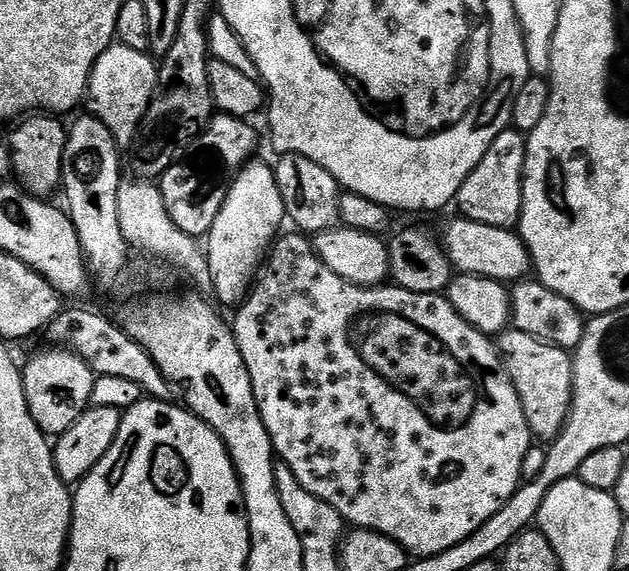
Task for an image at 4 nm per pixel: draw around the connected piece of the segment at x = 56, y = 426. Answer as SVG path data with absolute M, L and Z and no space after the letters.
M47 348L51 350L43 350L40 354L35 354L27 362L27 367L22 367L23 375L23 391L25 392L25 400L29 412L33 416L33 420L47 436L58 436L67 431L80 414L85 409L85 403L90 399L93 392L93 384L97 375L87 367L87 362L83 358L71 353L66 348Z

